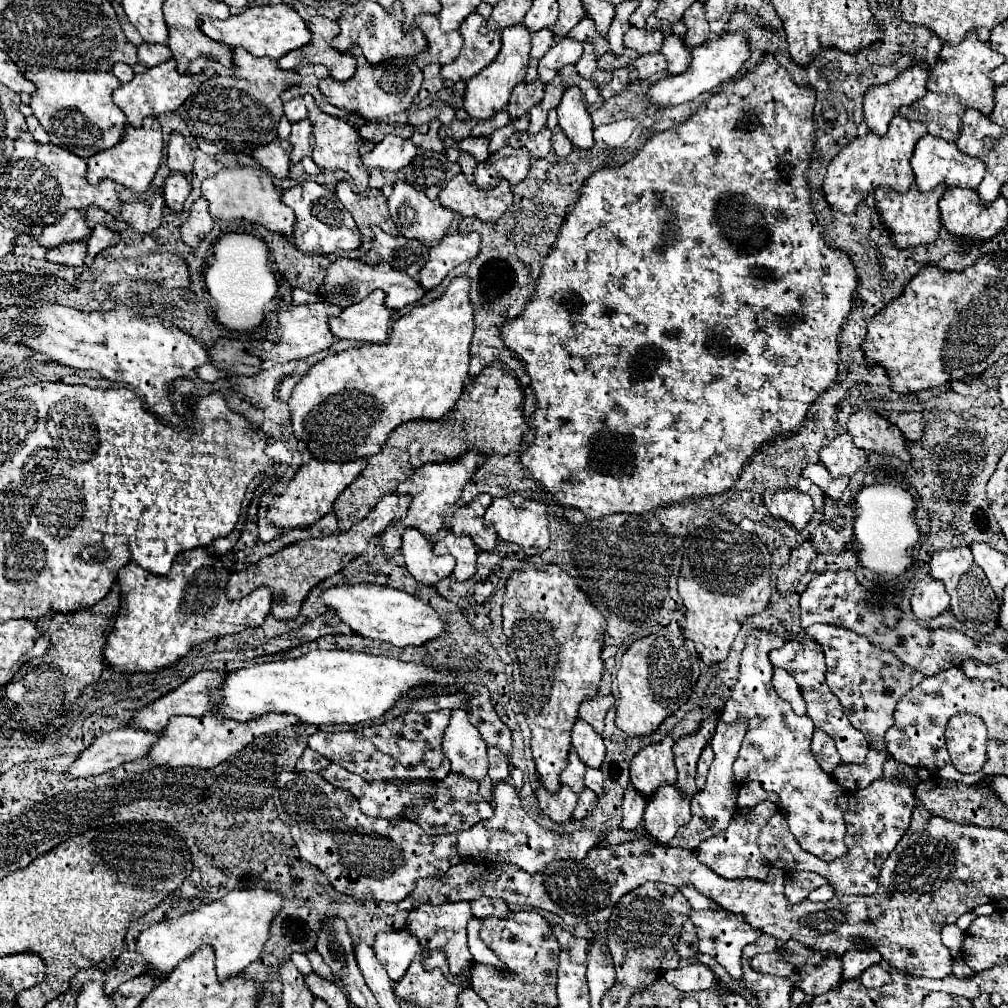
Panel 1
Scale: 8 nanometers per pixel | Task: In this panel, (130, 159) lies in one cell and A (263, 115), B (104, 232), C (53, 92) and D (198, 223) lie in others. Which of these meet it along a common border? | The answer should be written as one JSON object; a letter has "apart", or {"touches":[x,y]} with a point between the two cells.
{"A":{"touches":[160,126]},"B":"apart","C":{"touches":[111,146]},"D":"apart"}

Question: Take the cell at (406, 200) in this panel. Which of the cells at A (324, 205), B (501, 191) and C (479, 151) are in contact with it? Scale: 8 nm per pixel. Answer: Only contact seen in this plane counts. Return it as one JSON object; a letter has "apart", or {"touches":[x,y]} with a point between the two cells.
{"A":"apart","B":{"touches":[445,206]},"C":"apart"}

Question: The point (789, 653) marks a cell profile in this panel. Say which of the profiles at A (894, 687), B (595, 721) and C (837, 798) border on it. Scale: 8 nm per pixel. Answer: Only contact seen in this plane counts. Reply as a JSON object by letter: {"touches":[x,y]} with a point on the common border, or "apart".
{"A":{"touches":[836,695]},"B":"apart","C":{"touches":[770,651]}}

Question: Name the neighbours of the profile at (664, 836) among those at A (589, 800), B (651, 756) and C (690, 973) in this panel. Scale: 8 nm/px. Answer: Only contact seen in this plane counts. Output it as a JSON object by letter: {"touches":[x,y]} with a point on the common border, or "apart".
{"A":"apart","B":{"touches":[660,786]},"C":"apart"}

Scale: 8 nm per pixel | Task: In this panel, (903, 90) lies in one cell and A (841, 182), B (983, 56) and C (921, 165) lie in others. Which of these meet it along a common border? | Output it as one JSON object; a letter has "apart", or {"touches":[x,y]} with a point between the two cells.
{"A":{"touches":[887,127]},"B":{"touches":[924,95]},"C":"apart"}

